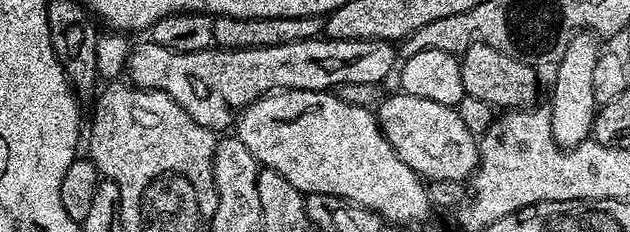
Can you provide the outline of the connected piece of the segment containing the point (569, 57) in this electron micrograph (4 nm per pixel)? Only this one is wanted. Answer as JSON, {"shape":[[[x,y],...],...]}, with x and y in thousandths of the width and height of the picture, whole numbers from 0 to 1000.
{"shape":[[[922,142],[910,159],[905,194],[898,194],[898,228],[892,228],[889,267],[881,276],[883,345],[876,358],[876,586],[892,638],[916,634],[919,616],[935,612],[940,573],[940,526],[946,517],[949,448],[943,418],[940,332],[943,280],[954,237],[954,207],[946,207],[948,155]]]}

